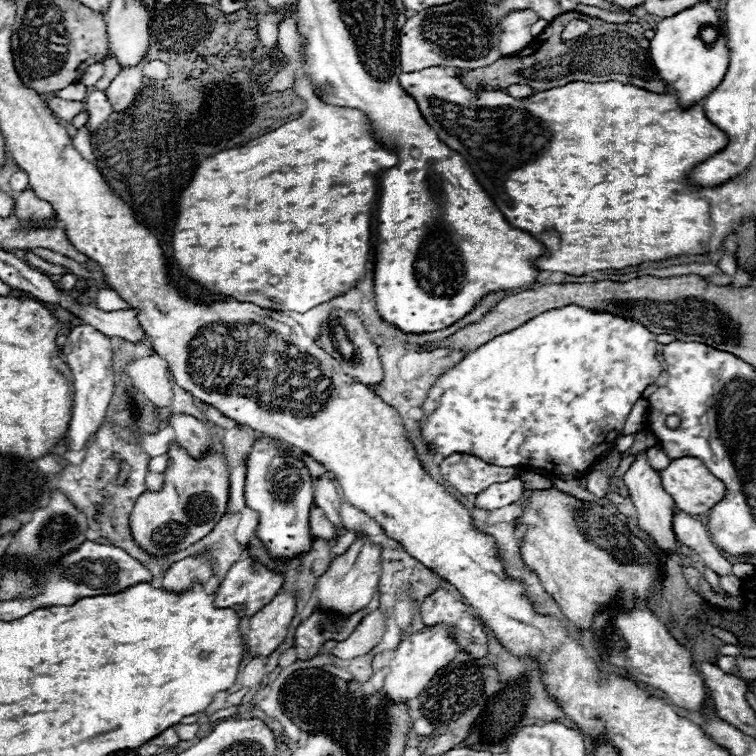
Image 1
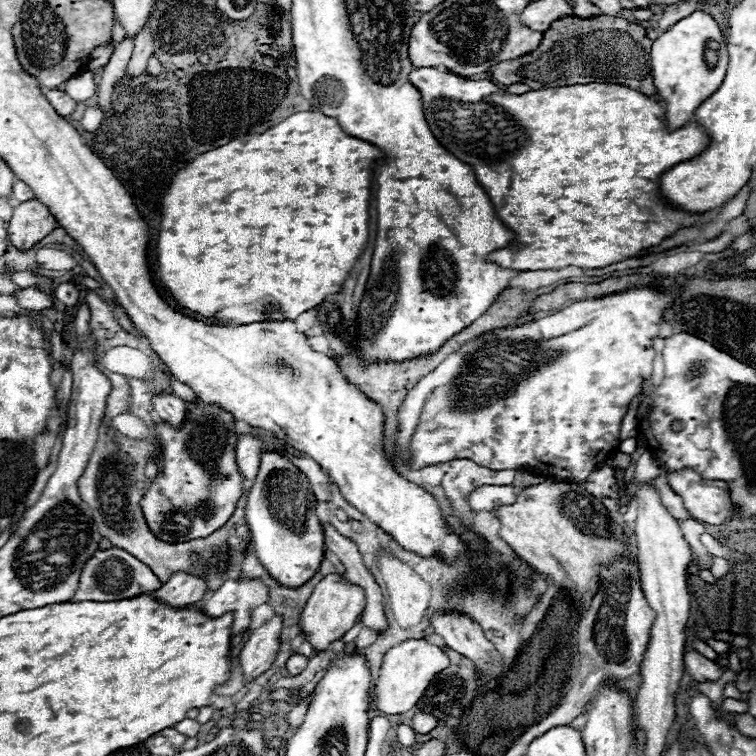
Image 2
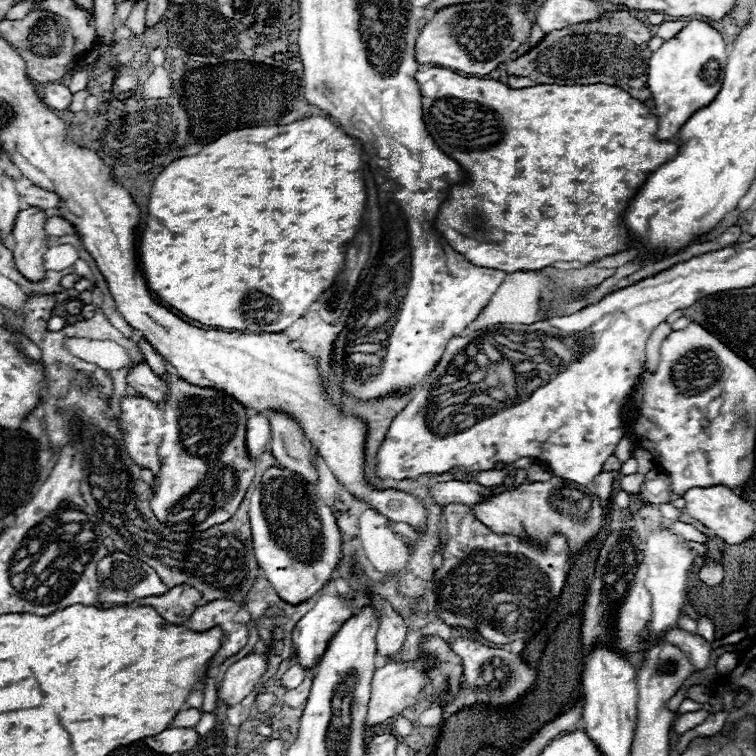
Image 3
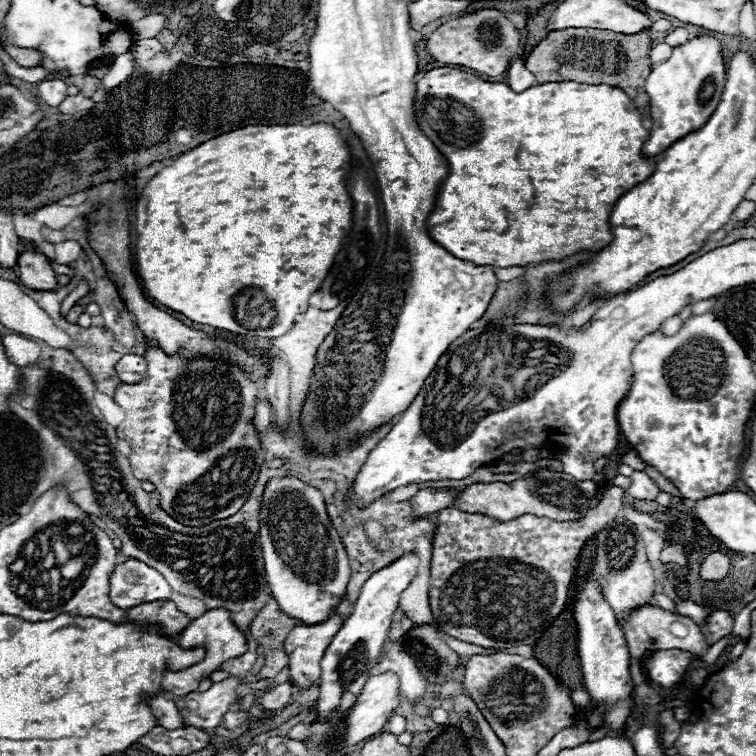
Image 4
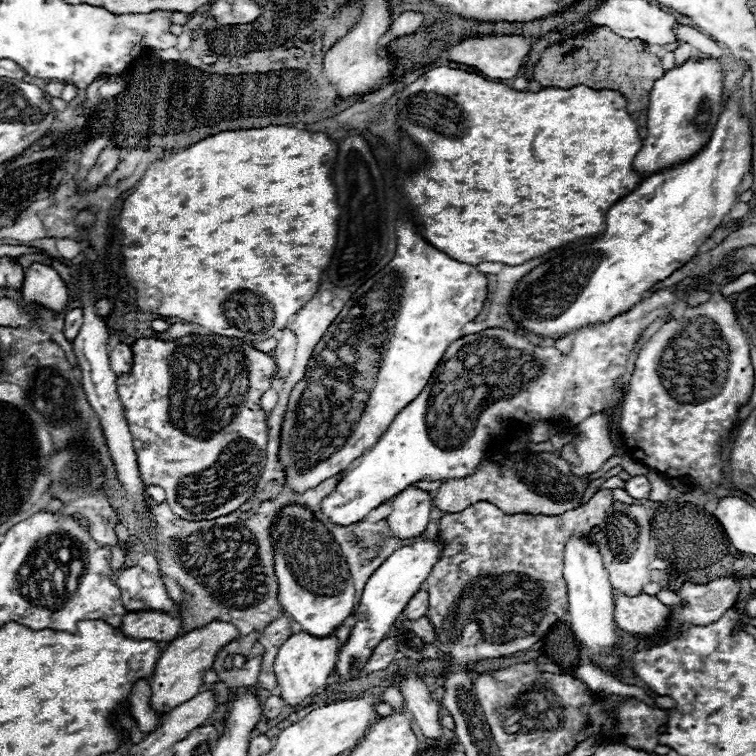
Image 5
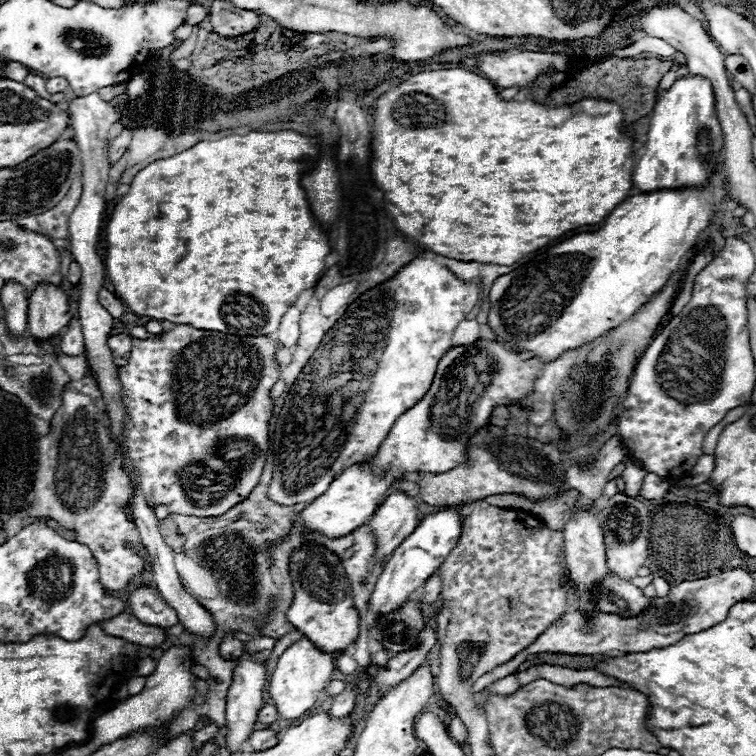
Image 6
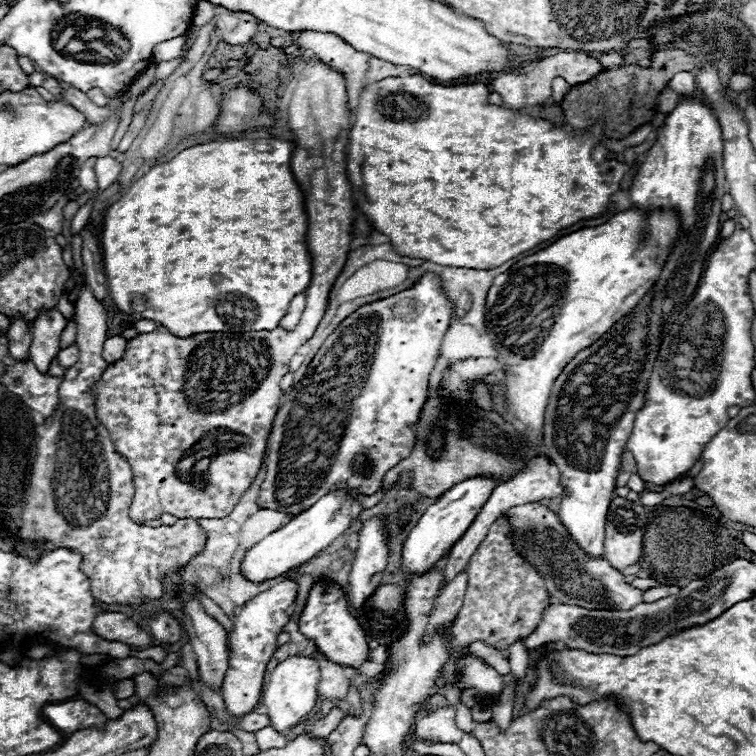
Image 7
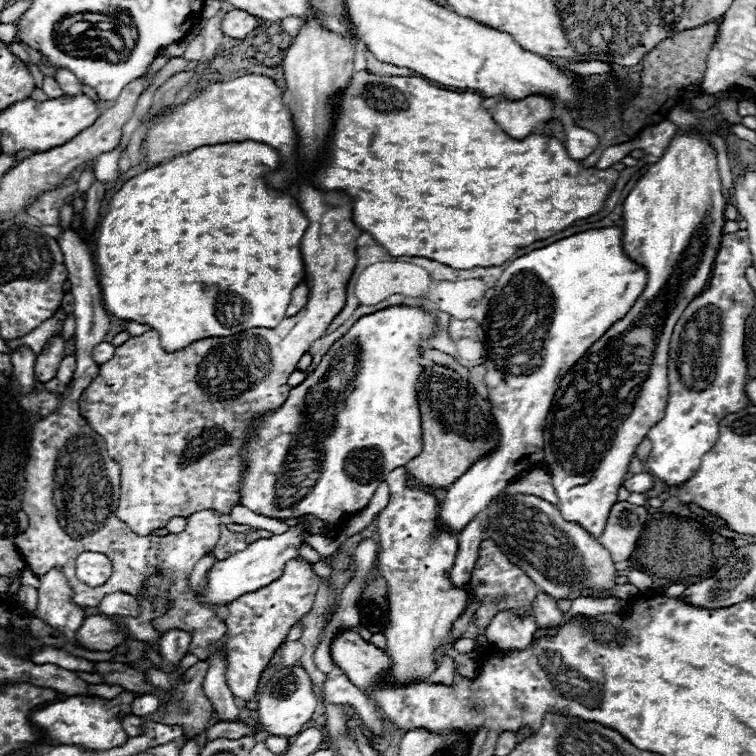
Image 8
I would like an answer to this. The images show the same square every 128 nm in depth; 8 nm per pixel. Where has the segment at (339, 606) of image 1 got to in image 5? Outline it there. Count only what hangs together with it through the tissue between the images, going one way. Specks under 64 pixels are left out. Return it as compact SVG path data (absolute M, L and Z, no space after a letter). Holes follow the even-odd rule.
M298 632L290 636L278 650L278 656L274 660L274 674L278 682L278 690L282 700L288 706L300 706L312 692L326 686L328 676L334 672L338 660L338 638L316 638L306 632Z

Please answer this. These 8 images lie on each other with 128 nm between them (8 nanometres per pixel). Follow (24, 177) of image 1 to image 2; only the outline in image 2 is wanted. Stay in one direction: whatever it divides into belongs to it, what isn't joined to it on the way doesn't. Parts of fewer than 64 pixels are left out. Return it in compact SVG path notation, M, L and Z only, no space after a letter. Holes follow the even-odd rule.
M16 180L14 186L12 186L12 196L18 200L18 202L26 202L26 200L34 200L34 192L30 190L28 184L24 184L22 180Z

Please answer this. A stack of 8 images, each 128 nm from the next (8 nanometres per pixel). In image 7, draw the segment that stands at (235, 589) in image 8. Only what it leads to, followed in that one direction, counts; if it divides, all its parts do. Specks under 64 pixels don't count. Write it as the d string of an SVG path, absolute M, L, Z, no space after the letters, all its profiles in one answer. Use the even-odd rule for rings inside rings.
M348 488L322 496L314 506L310 506L308 510L304 510L296 518L292 518L286 526L282 526L280 530L268 534L264 540L254 544L240 562L240 574L254 584L262 584L262 582L268 582L268 580L274 580L274 578L286 574L292 566L298 566L298 564L310 560L314 554L318 554L322 548L326 548L332 540L342 536L346 532L346 528L350 526L350 522L356 520L360 512L362 512L362 508L350 496Z

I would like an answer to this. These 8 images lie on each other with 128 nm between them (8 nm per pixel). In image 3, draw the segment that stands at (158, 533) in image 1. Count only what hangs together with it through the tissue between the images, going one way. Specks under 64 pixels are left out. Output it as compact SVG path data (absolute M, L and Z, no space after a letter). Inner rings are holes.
M176 374L162 380L168 386L168 400L156 404L144 396L124 396L118 426L130 458L140 468L154 472L156 486L150 508L156 518L176 532L208 530L234 516L256 472L246 450L248 410L232 396L188 384ZM184 510L192 514L180 514Z

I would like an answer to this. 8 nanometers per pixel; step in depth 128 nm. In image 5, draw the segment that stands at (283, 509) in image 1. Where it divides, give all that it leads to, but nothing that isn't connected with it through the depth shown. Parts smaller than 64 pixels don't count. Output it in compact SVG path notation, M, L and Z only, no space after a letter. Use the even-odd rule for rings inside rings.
M286 506L280 512L278 522L272 526L272 538L274 538L274 546L276 546L274 568L276 568L276 576L278 576L278 586L280 586L278 600L284 608L284 612L294 622L298 622L304 632L318 636L318 638L332 636L356 608L352 576L350 576L348 564L346 564L346 558L342 556L340 546L330 536L326 526L322 522L316 522L314 514L302 506Z

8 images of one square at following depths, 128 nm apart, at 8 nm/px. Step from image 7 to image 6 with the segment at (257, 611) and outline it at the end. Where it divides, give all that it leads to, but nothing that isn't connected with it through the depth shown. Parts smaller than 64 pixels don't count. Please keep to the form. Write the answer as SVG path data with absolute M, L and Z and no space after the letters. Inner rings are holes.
M242 654L236 660L234 668L234 680L230 684L230 692L226 694L226 742L228 750L234 754L240 750L242 742L248 740L248 736L256 730L256 716L260 708L264 706L264 684L266 684L266 664L250 660L250 654Z

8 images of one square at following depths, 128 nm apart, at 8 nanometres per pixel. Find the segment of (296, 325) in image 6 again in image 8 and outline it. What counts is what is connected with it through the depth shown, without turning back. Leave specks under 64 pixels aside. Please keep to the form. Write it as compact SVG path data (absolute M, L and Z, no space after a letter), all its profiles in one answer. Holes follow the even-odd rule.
M302 280L302 282L294 288L294 292L292 292L292 300L290 300L290 306L288 306L288 310L286 310L286 316L294 316L298 310L304 308L306 302L308 302L308 286L306 286L306 282Z

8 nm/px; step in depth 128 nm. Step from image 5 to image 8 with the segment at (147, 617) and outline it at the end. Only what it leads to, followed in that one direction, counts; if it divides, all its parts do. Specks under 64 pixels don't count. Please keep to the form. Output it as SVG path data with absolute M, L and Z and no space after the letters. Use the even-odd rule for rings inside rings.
M88 616L76 632L76 640L90 652L110 652L122 644L122 638L120 626L106 616Z

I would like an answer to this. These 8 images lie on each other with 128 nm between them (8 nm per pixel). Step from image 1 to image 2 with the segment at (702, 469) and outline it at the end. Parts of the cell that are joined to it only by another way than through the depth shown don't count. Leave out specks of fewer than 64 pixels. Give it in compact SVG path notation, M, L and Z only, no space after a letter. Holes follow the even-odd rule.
M682 470L678 474L668 472L670 486L684 500L684 508L698 522L724 524L734 516L728 484L722 480L702 480L694 470Z

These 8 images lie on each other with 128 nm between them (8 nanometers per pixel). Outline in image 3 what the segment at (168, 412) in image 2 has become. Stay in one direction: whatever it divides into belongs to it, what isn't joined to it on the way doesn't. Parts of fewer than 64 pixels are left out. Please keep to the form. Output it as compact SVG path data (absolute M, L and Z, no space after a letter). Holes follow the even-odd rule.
M138 362L128 370L128 388L136 394L142 394L150 398L152 402L160 402L166 396L166 386L164 382L152 372L152 368L146 362Z

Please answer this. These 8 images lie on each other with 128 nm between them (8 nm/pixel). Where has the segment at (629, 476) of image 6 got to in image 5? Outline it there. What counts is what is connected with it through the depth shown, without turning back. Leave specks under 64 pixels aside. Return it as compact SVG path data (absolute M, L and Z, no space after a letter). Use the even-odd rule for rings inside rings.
M632 476L632 478L626 482L624 490L626 490L632 498L642 500L642 498L648 498L650 482L648 482L648 478L646 478L646 476Z

